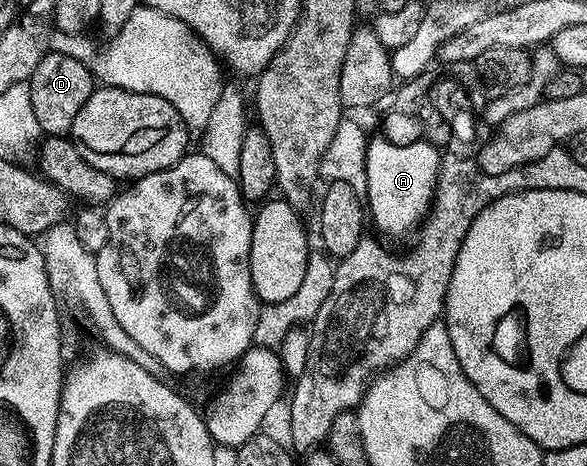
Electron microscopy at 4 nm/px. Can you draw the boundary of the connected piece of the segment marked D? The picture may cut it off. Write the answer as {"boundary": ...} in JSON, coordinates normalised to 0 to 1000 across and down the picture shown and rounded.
{"boundary":[[[90,105],[80,107],[78,120],[61,139],[61,157],[49,170],[51,206],[55,208],[55,242],[61,242],[61,260],[68,268],[73,292],[118,292],[123,260],[129,260],[129,242],[143,234],[143,217],[164,193],[158,152],[138,127],[111,118]]]}

